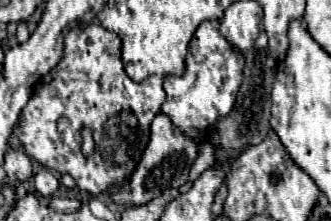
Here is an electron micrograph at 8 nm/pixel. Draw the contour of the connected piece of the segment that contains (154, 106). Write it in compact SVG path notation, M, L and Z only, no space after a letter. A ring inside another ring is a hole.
M99 24L77 26L65 36L63 58L59 60L59 64L35 84L35 92L19 116L17 138L23 144L25 152L39 164L57 170L59 174L73 176L79 190L89 194L107 192L113 184L123 182L135 170L135 164L139 162L149 142L149 124L165 102L161 84L161 76L149 76L143 82L133 82L125 74L121 62L121 38L115 32L109 32ZM83 124L93 130L95 138L95 154L91 158L83 158L81 148L75 146L75 130L79 130Z

